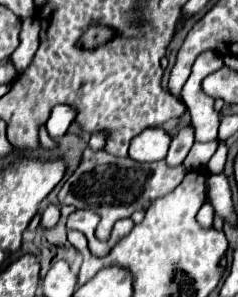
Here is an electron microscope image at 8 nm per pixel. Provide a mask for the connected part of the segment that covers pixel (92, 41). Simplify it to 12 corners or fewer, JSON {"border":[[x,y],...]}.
{"border":[[91,23],[77,47],[97,49],[113,37],[113,29]]}

